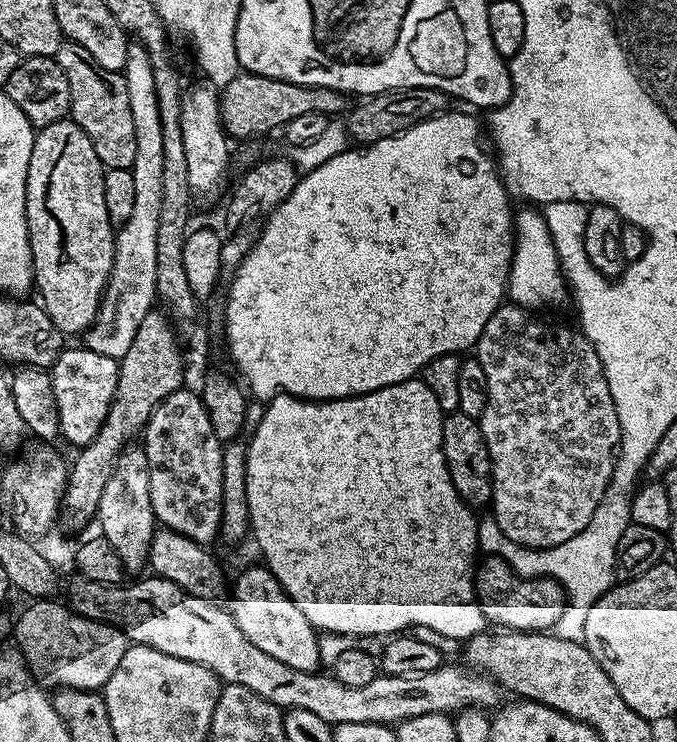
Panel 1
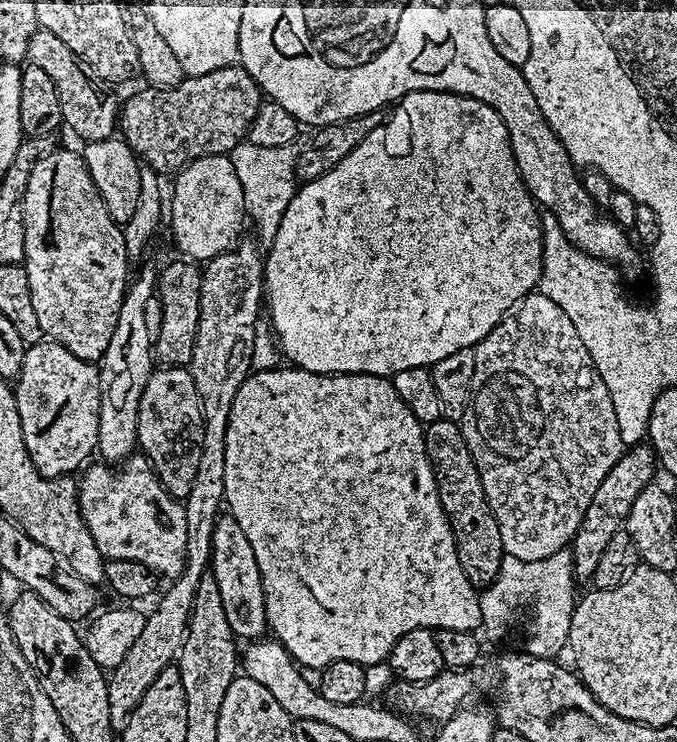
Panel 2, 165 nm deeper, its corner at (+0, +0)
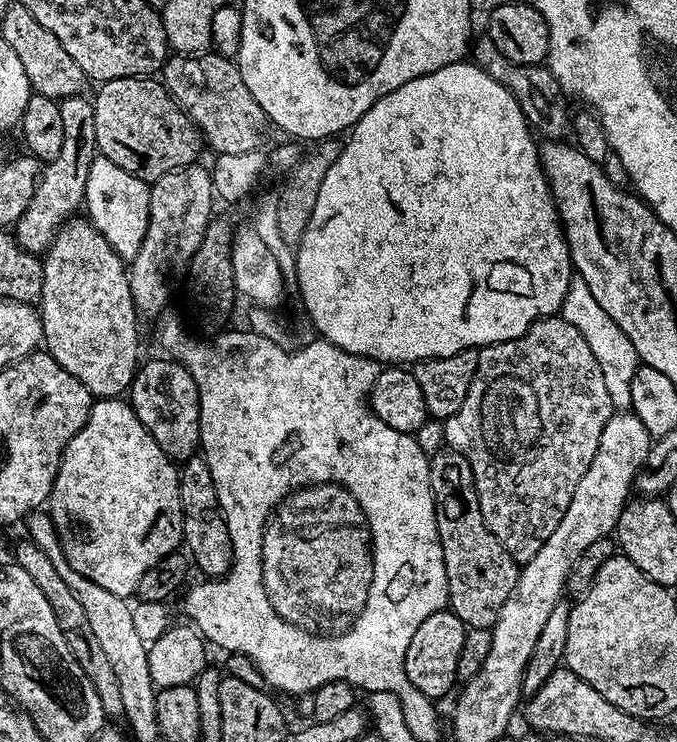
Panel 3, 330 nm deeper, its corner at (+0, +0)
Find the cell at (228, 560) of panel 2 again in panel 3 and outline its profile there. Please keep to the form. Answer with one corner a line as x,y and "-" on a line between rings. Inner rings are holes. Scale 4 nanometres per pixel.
195,454
179,465
180,485
178,494
184,511
184,539
187,555
191,563
204,571
208,578
219,578
230,570
232,565
232,543
228,527
220,513
220,503
214,490
214,478
210,466
206,466
203,455

